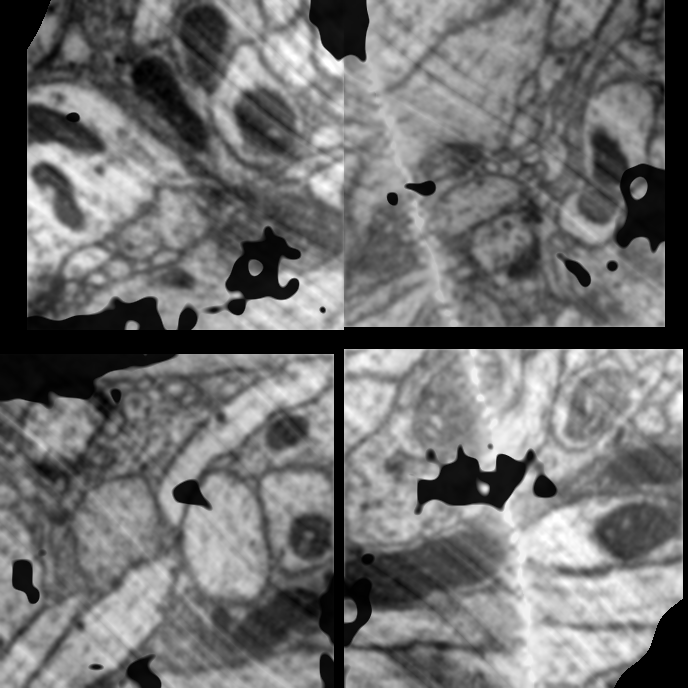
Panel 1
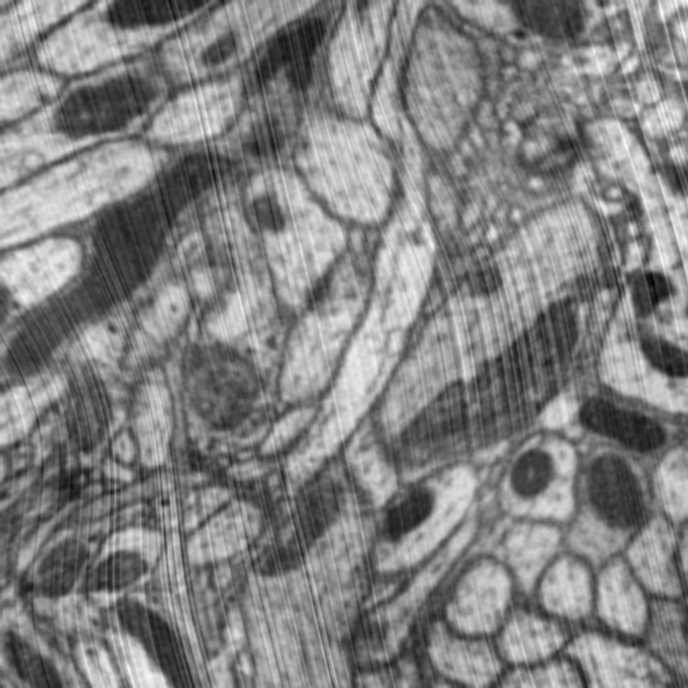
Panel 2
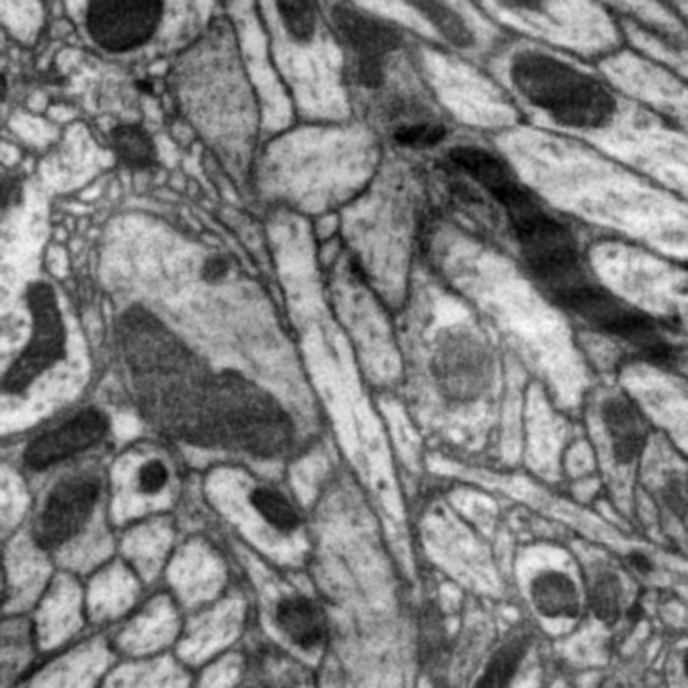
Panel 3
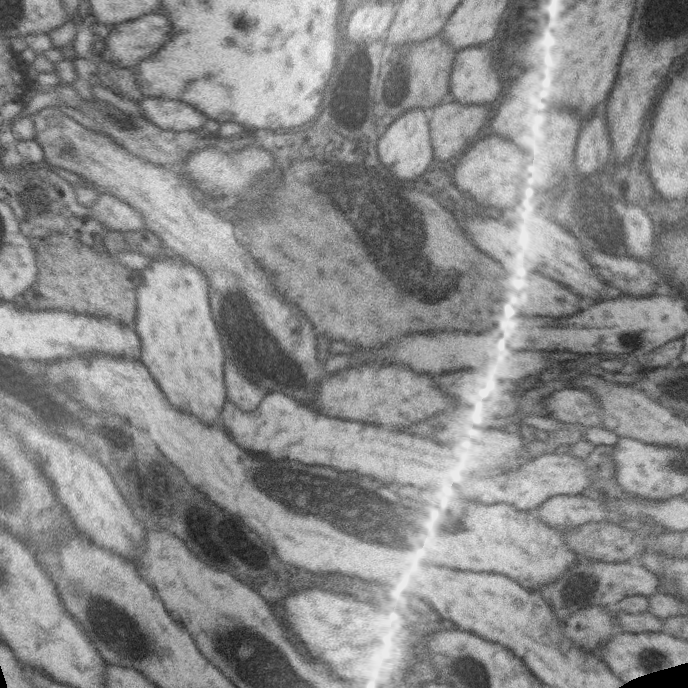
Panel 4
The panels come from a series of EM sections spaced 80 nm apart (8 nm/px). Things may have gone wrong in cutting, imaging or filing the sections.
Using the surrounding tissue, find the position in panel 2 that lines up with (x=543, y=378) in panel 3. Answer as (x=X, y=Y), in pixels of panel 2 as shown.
(x=153, y=383)

